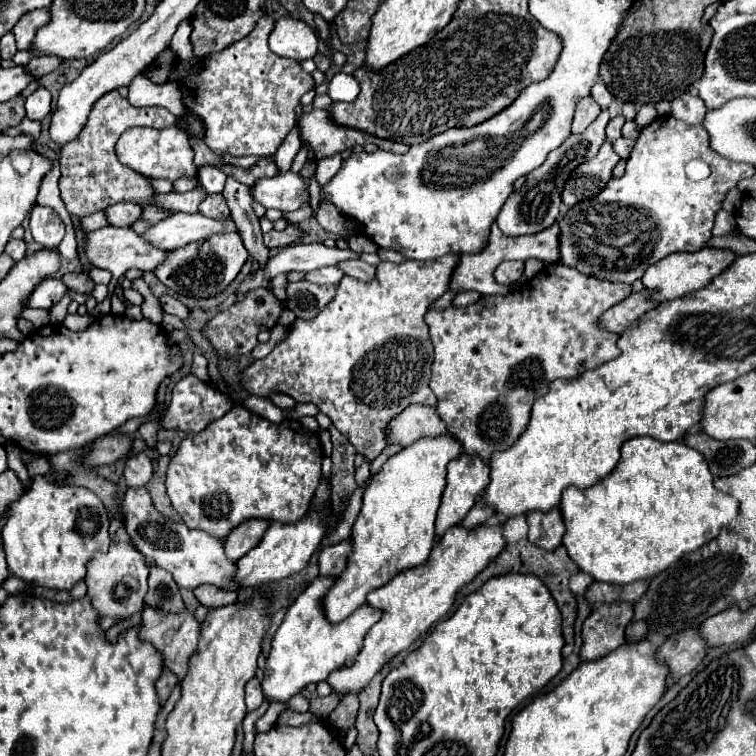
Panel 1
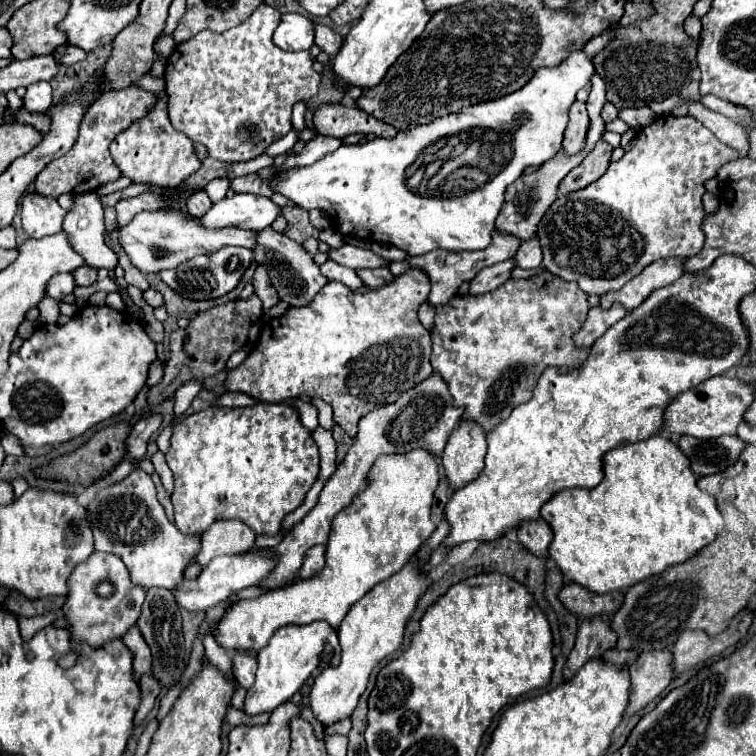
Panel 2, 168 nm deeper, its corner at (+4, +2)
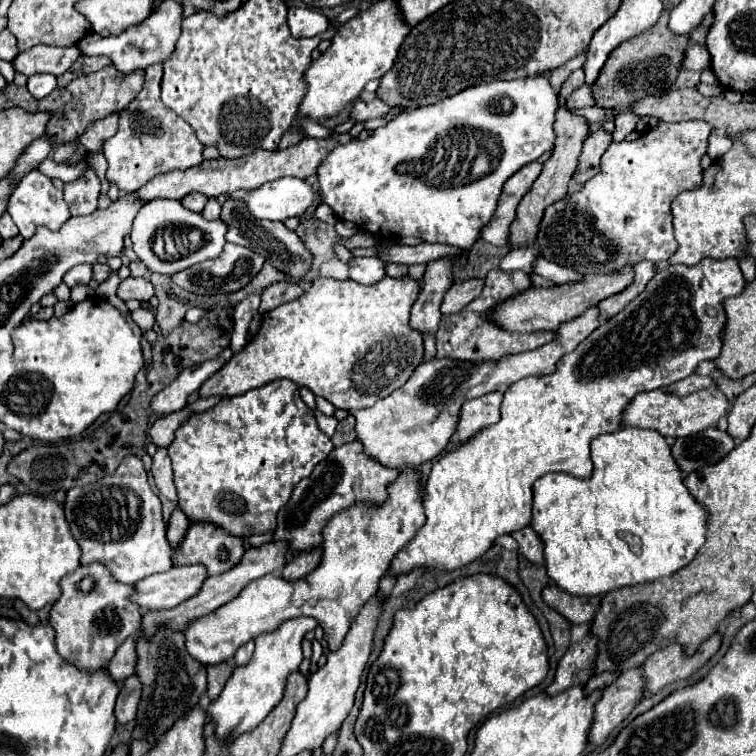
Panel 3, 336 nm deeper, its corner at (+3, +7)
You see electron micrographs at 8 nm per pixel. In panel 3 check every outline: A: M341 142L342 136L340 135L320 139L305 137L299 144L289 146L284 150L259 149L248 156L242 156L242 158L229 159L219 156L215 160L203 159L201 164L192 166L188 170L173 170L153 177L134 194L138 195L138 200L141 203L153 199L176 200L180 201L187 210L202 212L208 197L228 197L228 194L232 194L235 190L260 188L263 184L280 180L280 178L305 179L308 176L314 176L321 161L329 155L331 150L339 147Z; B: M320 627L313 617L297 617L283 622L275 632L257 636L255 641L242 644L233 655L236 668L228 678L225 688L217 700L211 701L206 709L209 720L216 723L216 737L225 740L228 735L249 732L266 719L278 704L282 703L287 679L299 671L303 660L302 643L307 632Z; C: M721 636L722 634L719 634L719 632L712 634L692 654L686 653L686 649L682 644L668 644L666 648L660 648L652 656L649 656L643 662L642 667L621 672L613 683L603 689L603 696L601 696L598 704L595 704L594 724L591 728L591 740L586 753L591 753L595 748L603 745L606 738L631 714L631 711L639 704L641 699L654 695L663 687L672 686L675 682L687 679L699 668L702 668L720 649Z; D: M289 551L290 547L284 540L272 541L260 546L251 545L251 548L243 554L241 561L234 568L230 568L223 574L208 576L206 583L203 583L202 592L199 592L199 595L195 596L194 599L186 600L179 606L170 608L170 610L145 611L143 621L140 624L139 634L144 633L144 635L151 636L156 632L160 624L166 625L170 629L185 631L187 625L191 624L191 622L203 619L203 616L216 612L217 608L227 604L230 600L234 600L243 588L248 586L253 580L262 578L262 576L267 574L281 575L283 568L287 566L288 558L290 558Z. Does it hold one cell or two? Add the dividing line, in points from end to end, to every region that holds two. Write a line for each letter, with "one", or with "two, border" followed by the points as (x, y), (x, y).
A: two, border (208, 196), (203, 193), (192, 192), (187, 193), (179, 200)
B: two, border (254, 641), (250, 659), (245, 665), (236, 666)
C: two, border (642, 667), (641, 671), (645, 679), (644, 696)
D: one

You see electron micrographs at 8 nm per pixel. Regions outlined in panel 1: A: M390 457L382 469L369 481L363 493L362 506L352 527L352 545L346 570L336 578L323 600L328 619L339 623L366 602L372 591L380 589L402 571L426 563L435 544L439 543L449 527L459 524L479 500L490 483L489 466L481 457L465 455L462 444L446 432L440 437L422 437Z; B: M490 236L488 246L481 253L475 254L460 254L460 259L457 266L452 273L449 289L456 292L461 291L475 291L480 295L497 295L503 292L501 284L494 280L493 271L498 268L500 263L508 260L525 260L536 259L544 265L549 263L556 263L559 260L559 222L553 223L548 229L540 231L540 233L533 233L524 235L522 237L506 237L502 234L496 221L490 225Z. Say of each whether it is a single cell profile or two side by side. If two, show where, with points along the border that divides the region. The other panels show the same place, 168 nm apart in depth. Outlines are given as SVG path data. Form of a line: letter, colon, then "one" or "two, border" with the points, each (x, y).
A: two, border (462, 451), (446, 467), (446, 483), (434, 522), (435, 543)
B: one

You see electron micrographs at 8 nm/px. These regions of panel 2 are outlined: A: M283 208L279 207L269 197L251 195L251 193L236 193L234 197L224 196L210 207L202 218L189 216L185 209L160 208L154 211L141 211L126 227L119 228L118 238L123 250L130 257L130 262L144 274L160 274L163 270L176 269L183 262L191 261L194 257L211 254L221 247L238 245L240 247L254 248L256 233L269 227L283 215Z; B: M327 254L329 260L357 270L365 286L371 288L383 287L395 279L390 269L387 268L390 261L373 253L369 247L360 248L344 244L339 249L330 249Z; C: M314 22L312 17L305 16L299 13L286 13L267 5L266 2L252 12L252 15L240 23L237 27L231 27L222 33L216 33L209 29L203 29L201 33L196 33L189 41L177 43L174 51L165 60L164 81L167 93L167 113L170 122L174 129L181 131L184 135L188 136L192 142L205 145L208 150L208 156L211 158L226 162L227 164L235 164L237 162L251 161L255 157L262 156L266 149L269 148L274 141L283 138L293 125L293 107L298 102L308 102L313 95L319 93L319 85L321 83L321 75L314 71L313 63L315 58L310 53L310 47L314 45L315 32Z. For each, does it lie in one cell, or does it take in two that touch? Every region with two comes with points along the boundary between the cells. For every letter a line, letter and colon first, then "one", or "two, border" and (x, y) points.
A: two, border (201, 218), (200, 220), (208, 228), (234, 226), (237, 228), (255, 229), (257, 231)
B: two, border (386, 268), (364, 267), (357, 270)
C: two, border (282, 13), (277, 26), (273, 30), (272, 41), (284, 50), (308, 50)

